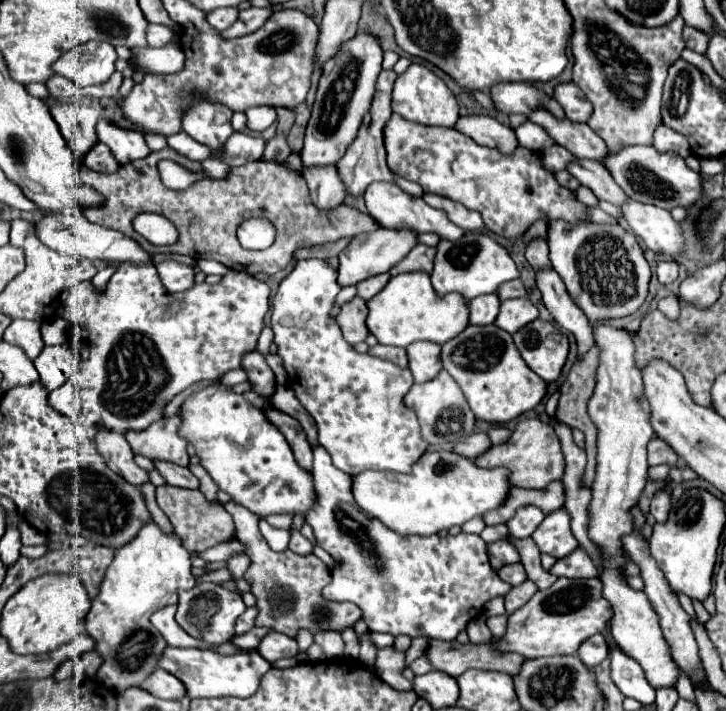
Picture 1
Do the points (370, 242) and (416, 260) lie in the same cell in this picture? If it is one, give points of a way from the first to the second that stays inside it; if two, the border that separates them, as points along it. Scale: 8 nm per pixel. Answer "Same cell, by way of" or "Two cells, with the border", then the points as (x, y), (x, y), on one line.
Two cells, with the border (389, 272), (395, 265), (399, 264), (399, 261), (402, 261), (409, 254), (409, 251), (411, 251), (411, 249), (413, 249), (415, 245), (418, 244)

